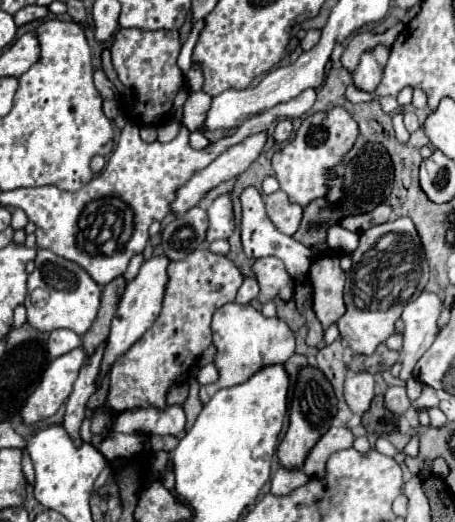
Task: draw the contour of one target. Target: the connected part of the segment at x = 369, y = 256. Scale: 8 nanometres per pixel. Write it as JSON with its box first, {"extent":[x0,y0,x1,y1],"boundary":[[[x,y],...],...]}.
{"extent":[337,217,427,355],"boundary":[[[399,217],[383,225],[375,225],[361,235],[357,251],[351,255],[353,267],[345,283],[345,313],[337,321],[341,337],[361,355],[371,355],[379,343],[387,341],[395,331],[395,321],[413,297],[419,281],[425,277],[427,259],[417,229],[409,217]]]}

